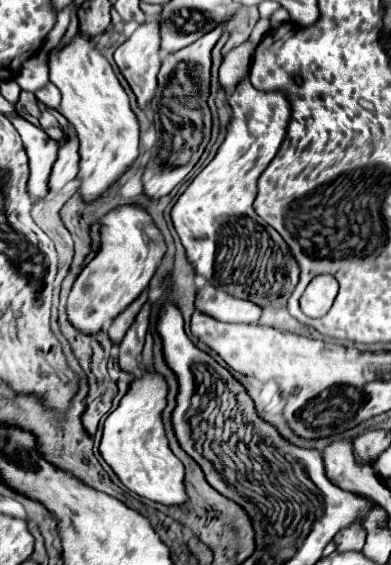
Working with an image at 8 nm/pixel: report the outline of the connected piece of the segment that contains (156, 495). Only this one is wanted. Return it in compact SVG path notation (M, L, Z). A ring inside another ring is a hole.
M157 372L141 374L141 378L137 378L131 384L119 408L107 416L103 424L103 440L99 450L103 460L115 470L119 480L131 492L165 506L183 506L187 502L187 492L183 484L185 468L181 460L169 450L165 438L161 422L165 398L167 398L165 380Z

